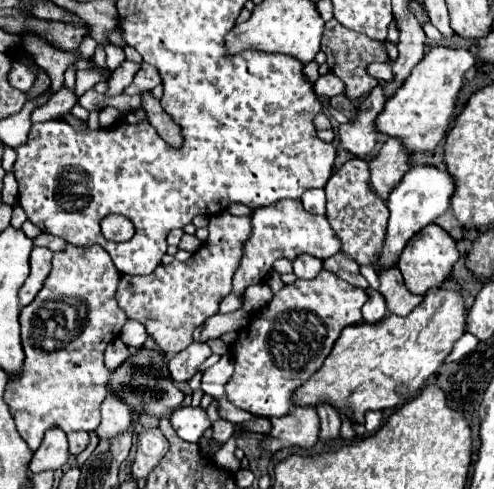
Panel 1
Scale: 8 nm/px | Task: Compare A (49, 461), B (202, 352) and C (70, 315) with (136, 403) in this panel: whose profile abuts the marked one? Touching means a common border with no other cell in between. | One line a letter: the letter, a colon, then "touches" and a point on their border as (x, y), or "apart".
A: apart
B: touches (169, 370)
C: touches (109, 381)

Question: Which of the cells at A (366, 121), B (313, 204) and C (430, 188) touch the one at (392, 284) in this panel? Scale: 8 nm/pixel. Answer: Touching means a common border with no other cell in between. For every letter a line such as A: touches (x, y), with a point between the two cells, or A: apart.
A: apart
B: apart
C: touches (387, 268)

